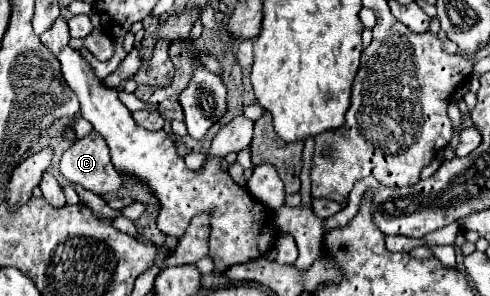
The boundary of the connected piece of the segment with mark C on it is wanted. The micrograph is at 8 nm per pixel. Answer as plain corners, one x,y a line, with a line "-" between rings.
92,130
88,136
76,140
64,154
60,160
60,172
74,184
84,186
86,190
94,192
94,194
106,194
106,192
114,192
120,188
122,180
120,174
116,172
116,168
110,162
110,152
108,152
108,144
106,140

